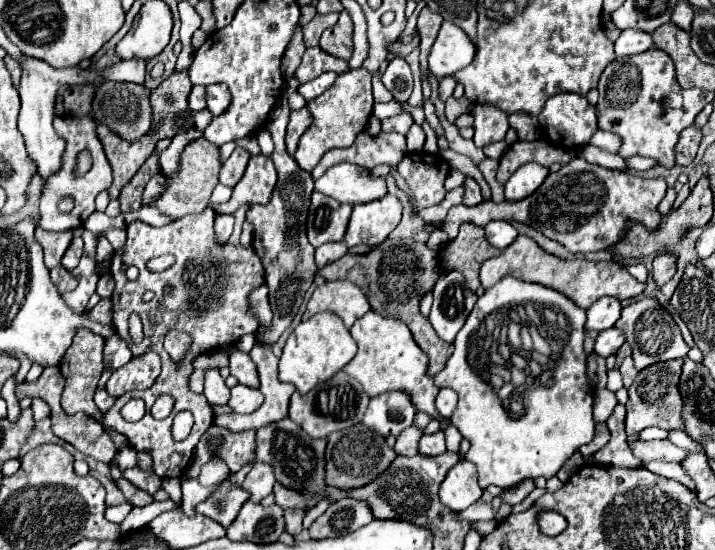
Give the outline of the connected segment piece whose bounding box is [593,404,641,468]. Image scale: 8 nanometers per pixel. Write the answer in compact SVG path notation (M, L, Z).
M617 404L613 414L607 418L607 428L611 430L611 440L601 450L593 454L593 462L601 466L627 466L639 468L641 462L631 454L625 434L625 406Z

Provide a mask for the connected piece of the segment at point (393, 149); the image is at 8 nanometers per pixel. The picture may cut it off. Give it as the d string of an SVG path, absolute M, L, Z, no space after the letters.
M365 130L355 138L353 146L349 148L331 148L325 152L325 156L319 160L319 164L313 168L311 176L317 180L327 168L341 164L341 162L351 162L357 164L365 170L373 170L379 164L389 164L395 168L403 156L407 154L405 148L405 136L401 134L387 134L381 132L379 136L369 136Z

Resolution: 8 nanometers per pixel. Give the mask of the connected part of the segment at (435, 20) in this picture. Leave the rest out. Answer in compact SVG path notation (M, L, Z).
M425 6L421 12L419 12L419 22L417 22L417 30L419 30L419 36L421 36L421 83L423 100L430 98L431 88L429 82L427 82L427 54L439 34L439 28L443 24L443 18L435 12L431 12L428 6Z

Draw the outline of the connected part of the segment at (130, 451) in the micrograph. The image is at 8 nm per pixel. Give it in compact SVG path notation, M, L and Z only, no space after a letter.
M121 448L119 450L119 454L117 454L117 464L119 464L119 468L123 470L123 468L133 468L133 466L137 466L137 452L133 448Z

